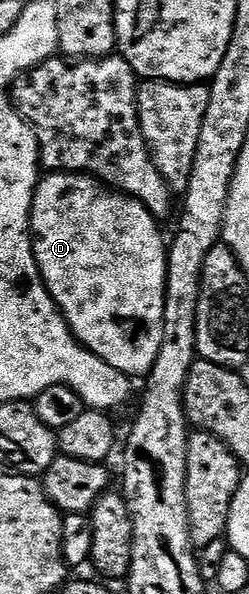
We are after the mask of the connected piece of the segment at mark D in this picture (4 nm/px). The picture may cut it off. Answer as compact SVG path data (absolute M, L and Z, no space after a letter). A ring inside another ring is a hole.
M50 173L39 178L38 187L34 190L34 200L30 210L30 238L34 240L34 256L38 271L42 274L44 285L54 299L54 304L66 318L66 324L74 334L75 339L87 347L96 357L100 357L112 369L131 377L149 376L152 365L156 365L156 357L160 357L160 345L164 341L164 305L166 304L166 256L168 243L162 240L159 220L138 199L131 199L117 189L103 185L99 180L85 173Z

